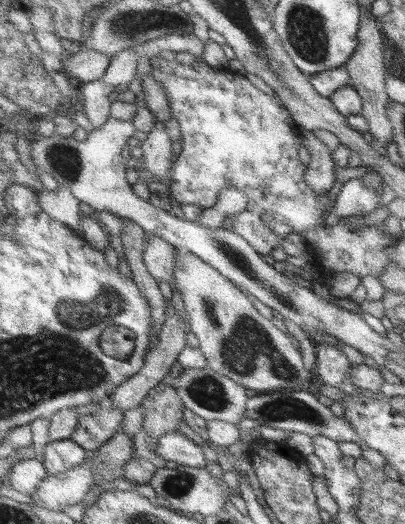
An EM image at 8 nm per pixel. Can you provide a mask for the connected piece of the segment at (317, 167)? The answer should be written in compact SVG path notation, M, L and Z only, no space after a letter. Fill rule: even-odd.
M302 131L304 147L310 153L311 163L307 166L306 179L311 185L311 190L323 196L335 186L335 163L333 155L311 131Z

